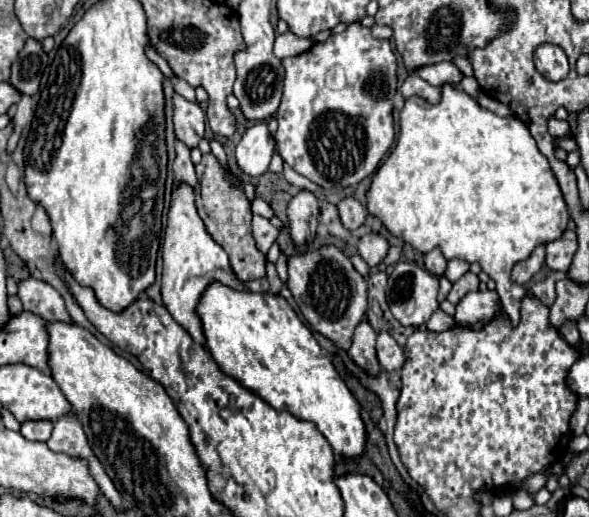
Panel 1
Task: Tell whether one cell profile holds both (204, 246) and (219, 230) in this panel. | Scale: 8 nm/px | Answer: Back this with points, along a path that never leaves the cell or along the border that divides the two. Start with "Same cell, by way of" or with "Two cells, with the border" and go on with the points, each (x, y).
Two cells, with the border (196, 191), (195, 206), (200, 219), (204, 222), (206, 231), (228, 254), (230, 265), (236, 277), (240, 281), (246, 282)

